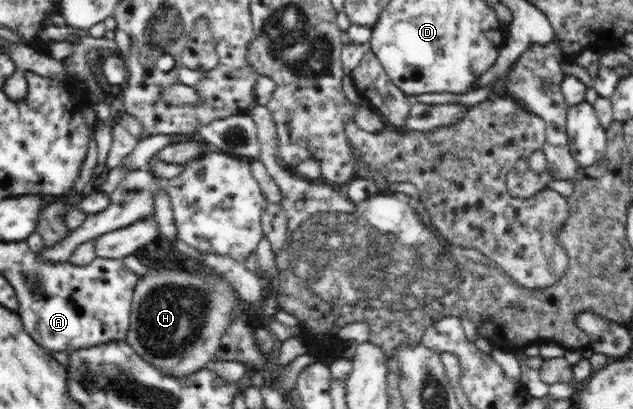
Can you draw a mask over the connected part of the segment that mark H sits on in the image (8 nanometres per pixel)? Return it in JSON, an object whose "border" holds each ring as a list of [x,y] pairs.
{"border":[[[157,268],[140,276],[135,284],[131,325],[126,343],[147,363],[159,368],[168,377],[187,377],[199,371],[216,358],[226,330],[234,323],[233,309],[241,303],[241,293],[231,284],[229,276],[217,269],[200,269],[192,272],[186,268]]]}

